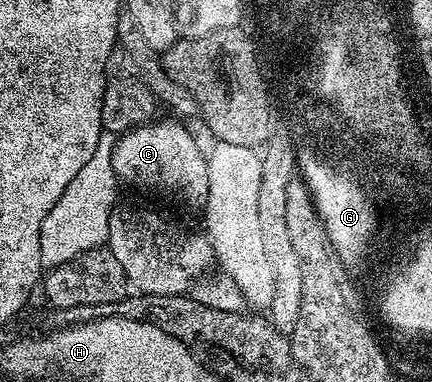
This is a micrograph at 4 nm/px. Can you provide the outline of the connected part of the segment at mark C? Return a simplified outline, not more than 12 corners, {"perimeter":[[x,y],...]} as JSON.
{"perimeter":[[150,120],[113,143],[122,183],[204,203],[209,159],[186,123]]}

